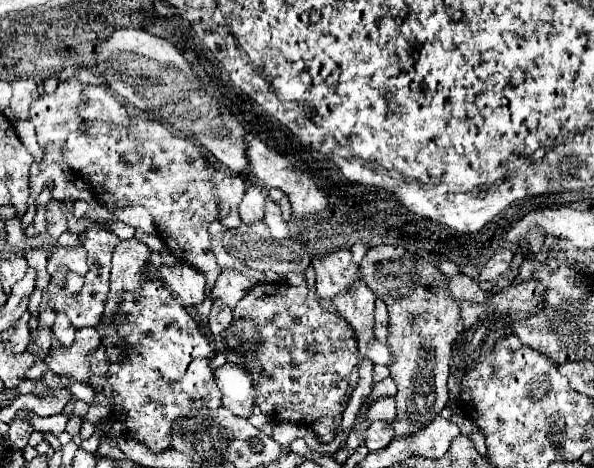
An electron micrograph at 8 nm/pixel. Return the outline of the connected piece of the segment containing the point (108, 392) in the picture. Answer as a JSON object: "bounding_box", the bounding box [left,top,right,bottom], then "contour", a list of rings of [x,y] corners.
{"bounding_box":[89,280,221,452],"contour":[[[145,280],[139,294],[123,294],[121,302],[115,308],[111,324],[115,328],[115,334],[127,342],[125,352],[117,358],[117,362],[113,362],[105,352],[105,344],[99,344],[97,350],[93,350],[89,356],[89,384],[95,392],[93,404],[107,406],[111,414],[117,414],[121,410],[125,414],[125,420],[121,420],[125,426],[123,432],[133,440],[149,446],[153,452],[163,452],[171,448],[171,426],[175,420],[193,418],[197,410],[217,410],[221,406],[221,394],[211,370],[211,360],[215,352],[203,332],[191,332],[193,316],[183,306],[175,308],[175,312],[167,308],[169,304],[173,304],[173,300],[169,300],[167,294],[171,294],[171,290],[167,290],[161,280]]]}

